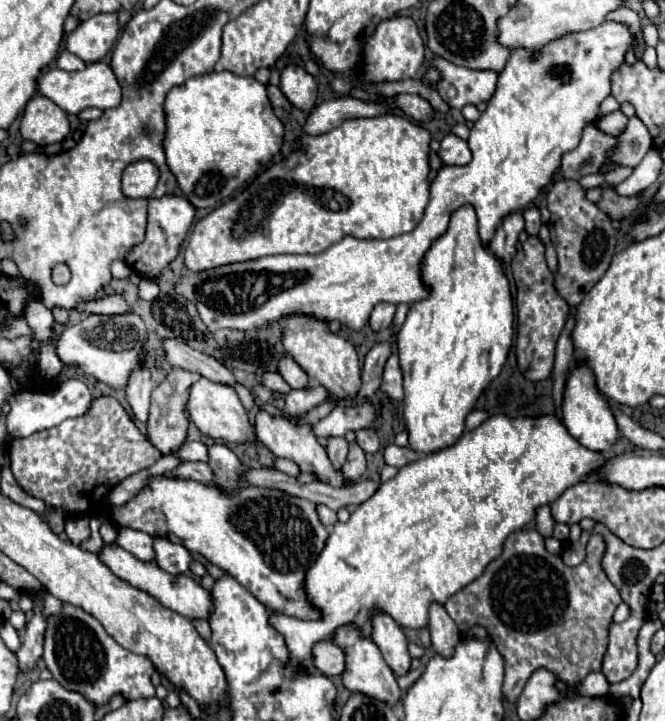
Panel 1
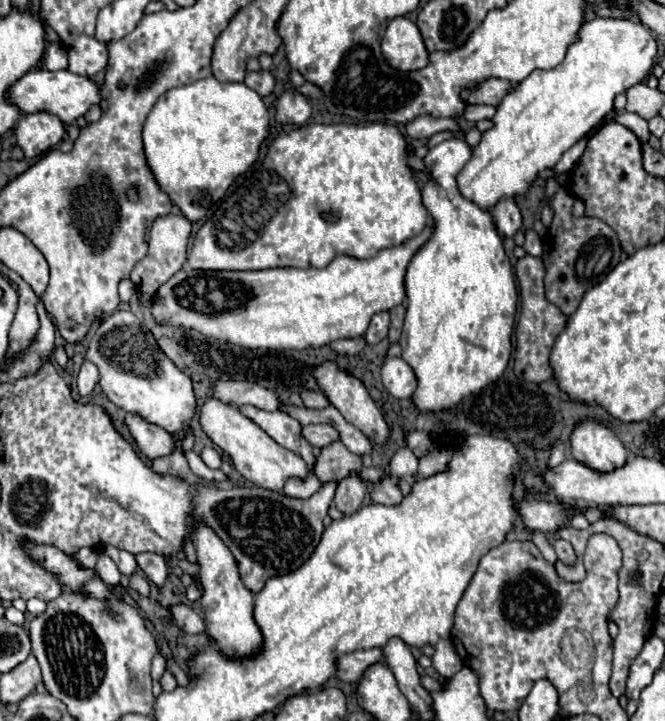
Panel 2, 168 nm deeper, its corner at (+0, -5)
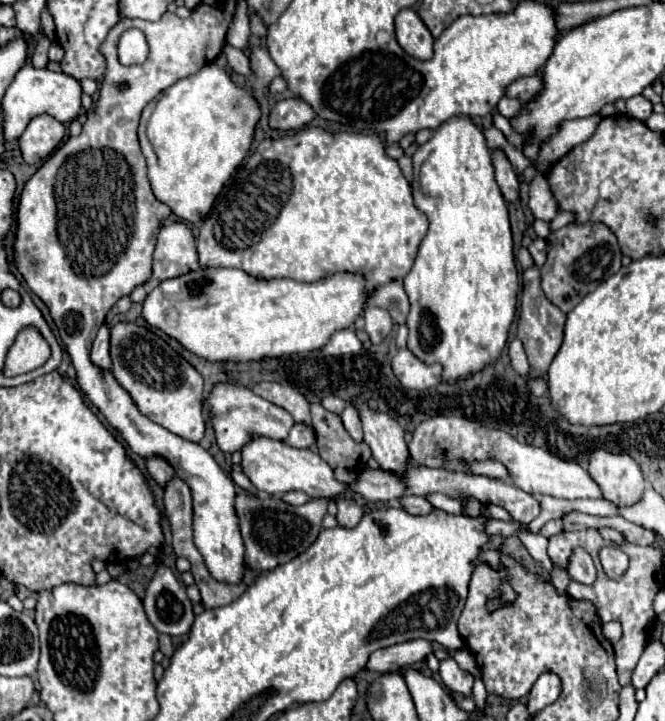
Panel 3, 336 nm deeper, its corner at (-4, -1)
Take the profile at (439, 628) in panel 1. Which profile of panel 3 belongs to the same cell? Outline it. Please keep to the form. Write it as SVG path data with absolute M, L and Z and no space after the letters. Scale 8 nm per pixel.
M453 658L441 660L439 674L441 674L443 684L445 684L449 690L455 690L455 692L461 692L461 694L467 694L467 696L471 694L473 676L471 676L469 672L461 670Z

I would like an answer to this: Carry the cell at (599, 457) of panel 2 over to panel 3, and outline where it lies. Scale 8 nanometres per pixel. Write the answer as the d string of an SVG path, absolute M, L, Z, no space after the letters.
M595 448L589 456L589 474L603 488L603 498L629 506L641 498L645 478L639 464L627 454Z

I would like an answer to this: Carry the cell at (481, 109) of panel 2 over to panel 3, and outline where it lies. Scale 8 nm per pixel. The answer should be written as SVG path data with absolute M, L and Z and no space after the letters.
M501 98L499 100L499 104L497 104L497 110L505 116L505 118L511 118L511 116L515 116L517 112L519 112L519 108L521 108L521 102L517 102L517 100L511 100L511 98Z

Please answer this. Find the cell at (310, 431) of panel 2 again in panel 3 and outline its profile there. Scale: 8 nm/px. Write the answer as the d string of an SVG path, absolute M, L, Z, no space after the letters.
M295 424L285 442L295 448L309 448L315 444L315 430L309 424Z

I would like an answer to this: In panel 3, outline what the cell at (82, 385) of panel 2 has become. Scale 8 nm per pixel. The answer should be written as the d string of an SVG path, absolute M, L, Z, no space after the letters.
M101 326L101 330L97 332L97 338L93 340L91 362L97 368L101 368L101 370L109 370L111 368L111 358L109 358L109 328L107 326Z

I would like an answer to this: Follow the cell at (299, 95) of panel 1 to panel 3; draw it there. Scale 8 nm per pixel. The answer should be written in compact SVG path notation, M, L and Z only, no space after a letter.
M285 98L269 114L269 126L279 130L293 130L309 124L315 118L315 110L301 98Z

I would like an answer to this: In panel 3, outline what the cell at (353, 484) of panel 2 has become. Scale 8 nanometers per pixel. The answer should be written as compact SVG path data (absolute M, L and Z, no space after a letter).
M341 498L337 500L337 522L339 526L345 526L345 528L353 528L359 524L359 520L363 518L365 510L351 498Z

